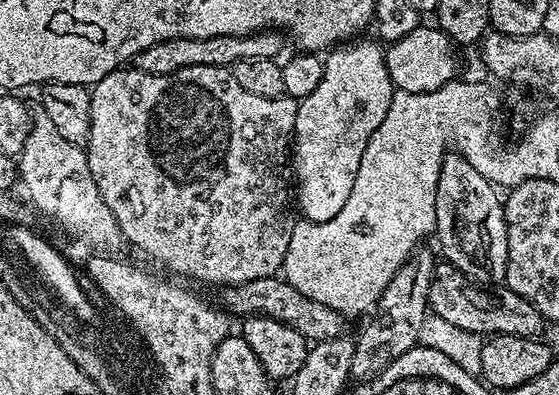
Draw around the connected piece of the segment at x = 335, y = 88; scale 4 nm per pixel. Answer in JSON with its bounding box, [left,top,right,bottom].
[289,38,393,224]

